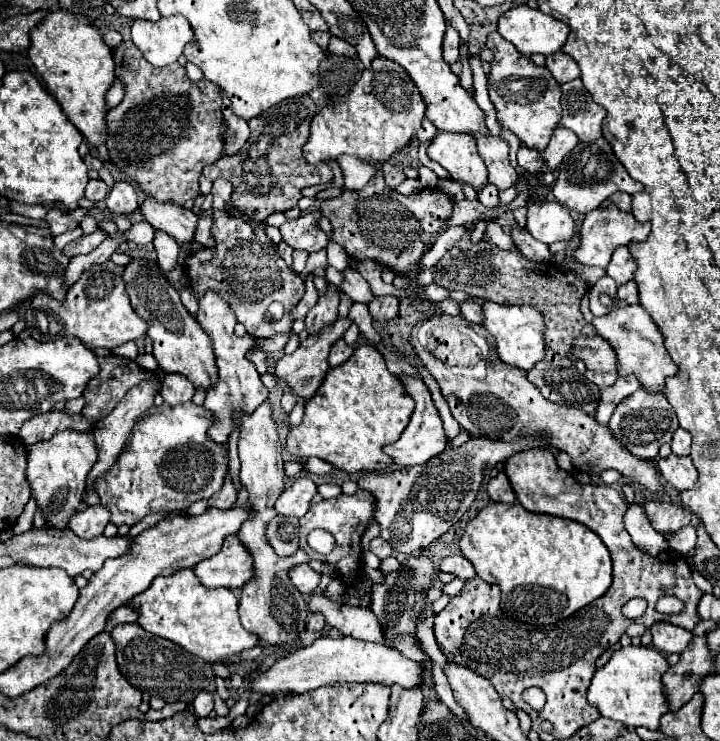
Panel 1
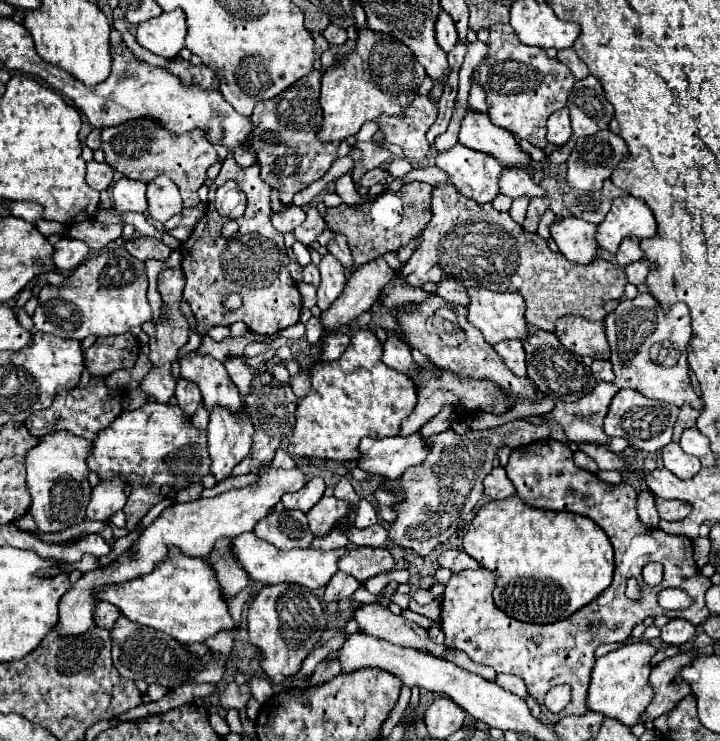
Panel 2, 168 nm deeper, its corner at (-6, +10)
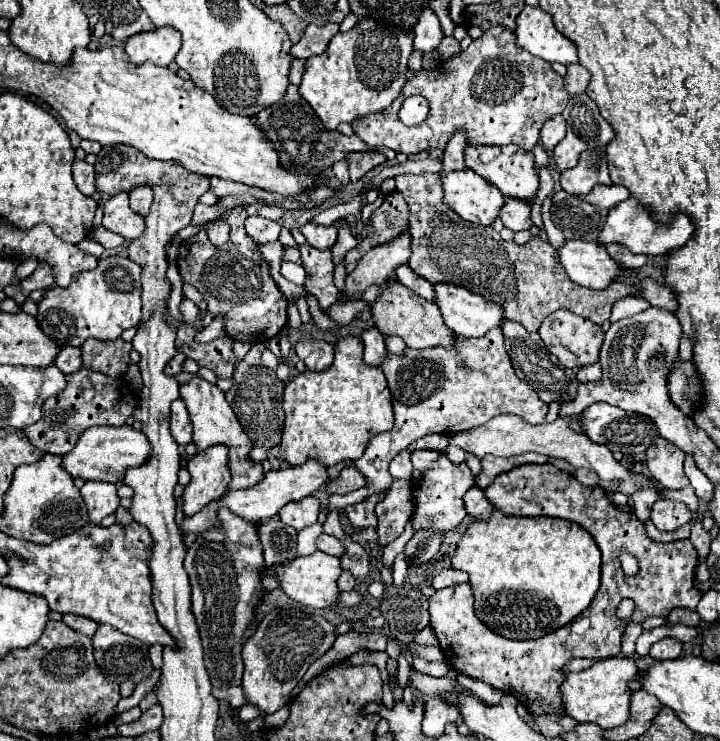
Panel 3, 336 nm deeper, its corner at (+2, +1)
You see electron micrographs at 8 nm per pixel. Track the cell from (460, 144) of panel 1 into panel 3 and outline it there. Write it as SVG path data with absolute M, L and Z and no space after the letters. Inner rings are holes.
M455 170L451 174L441 176L443 182L443 202L451 206L463 220L475 224L493 224L499 214L499 208L505 204L503 194L491 186L491 182L483 182L479 174L473 170Z

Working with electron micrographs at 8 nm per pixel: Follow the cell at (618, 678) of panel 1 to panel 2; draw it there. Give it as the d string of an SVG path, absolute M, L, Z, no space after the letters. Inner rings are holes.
M635 641L619 647L617 651L599 657L591 671L591 683L587 691L587 709L597 711L605 717L617 719L623 725L637 725L643 709L651 703L651 685L647 681L651 673L651 657L657 649L647 641Z

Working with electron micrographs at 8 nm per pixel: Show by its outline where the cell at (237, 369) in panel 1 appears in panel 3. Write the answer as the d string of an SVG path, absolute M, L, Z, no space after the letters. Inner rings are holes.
M211 446L203 454L189 458L187 468L191 482L183 494L183 512L195 514L211 500L221 498L227 492L231 474L227 470L227 446Z

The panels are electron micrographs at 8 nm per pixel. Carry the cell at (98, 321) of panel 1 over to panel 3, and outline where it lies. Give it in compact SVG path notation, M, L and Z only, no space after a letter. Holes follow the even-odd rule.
M123 256L101 258L99 266L89 272L73 274L67 288L53 286L39 300L37 324L55 340L57 346L81 346L87 338L117 340L123 330L133 328L141 320L141 266Z

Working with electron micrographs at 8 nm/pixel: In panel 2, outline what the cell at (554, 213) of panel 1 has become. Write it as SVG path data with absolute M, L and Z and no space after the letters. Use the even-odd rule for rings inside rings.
M565 217L551 225L551 235L559 247L559 253L575 263L589 265L597 259L599 245L595 241L597 227L587 221L579 221L575 217Z

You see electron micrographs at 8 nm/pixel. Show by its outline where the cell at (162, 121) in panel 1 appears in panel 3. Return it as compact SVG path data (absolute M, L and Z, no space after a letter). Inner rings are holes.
M115 146L115 148L101 148L97 154L95 162L95 172L97 172L97 190L105 196L115 196L119 192L131 192L135 186L151 186L155 190L155 200L151 206L149 216L145 218L147 234L143 234L137 240L131 240L127 246L127 258L137 262L143 272L141 272L141 284L143 284L143 316L141 324L147 322L155 312L161 312L163 318L171 318L177 328L177 320L169 314L167 302L171 294L171 282L167 278L167 258L165 258L165 246L171 240L175 232L185 228L191 222L193 208L199 200L201 194L209 190L209 178L203 178L201 174L191 174L189 170L183 170L179 162L163 162L163 160L153 160L147 158L141 150L135 150L133 146Z

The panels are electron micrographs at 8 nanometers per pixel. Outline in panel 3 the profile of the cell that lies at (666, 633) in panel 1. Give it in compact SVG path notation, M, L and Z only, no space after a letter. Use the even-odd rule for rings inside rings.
M663 638L651 646L649 654L655 660L671 660L671 658L677 658L681 654L681 646L683 644L675 638Z

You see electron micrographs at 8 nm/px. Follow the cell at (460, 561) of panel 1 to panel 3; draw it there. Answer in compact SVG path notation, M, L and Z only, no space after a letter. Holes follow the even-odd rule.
M443 568L439 574L433 576L433 588L441 590L441 588L461 584L461 582L467 582L467 580L469 580L467 572L461 572L461 570L455 570L455 568Z

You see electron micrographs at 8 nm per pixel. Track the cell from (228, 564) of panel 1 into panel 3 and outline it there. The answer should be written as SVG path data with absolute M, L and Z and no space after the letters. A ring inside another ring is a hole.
M321 550L309 554L309 556L297 556L293 562L289 564L277 564L277 566L269 566L263 570L263 574L277 574L279 580L279 588L293 600L297 600L299 604L311 606L311 608L327 608L333 606L337 600L337 578L341 574L341 564L337 556L329 556L323 554Z

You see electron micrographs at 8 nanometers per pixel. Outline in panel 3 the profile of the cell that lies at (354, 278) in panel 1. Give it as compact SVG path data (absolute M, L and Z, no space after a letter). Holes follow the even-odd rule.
M315 224L301 226L301 232L307 238L307 242L317 250L331 250L338 236L337 228L333 228L333 226L315 226Z

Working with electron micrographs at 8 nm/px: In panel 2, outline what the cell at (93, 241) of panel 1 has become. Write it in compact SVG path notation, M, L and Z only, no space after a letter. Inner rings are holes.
M59 239L53 249L53 265L61 271L73 271L89 253L89 247L79 239Z

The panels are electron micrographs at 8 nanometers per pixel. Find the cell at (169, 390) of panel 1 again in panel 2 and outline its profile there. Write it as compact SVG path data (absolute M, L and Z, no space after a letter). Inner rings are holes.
M179 379L177 381L177 389L175 389L175 397L177 397L177 403L179 407L183 409L183 415L187 419L191 419L201 403L201 393L199 393L199 387L191 381L183 381Z

